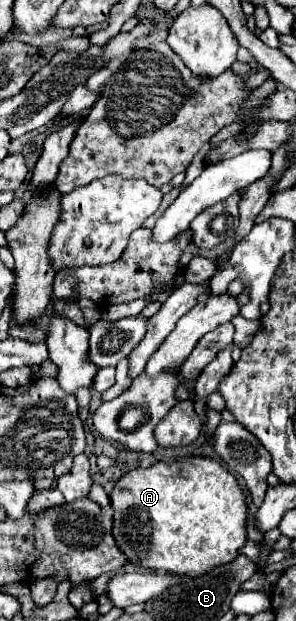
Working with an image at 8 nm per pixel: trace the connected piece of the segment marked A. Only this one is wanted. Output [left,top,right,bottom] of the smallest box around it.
[110,457,246,577]

